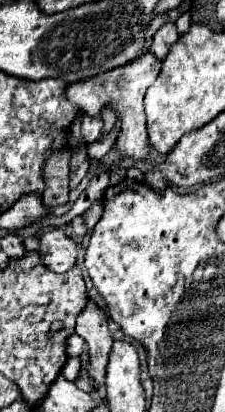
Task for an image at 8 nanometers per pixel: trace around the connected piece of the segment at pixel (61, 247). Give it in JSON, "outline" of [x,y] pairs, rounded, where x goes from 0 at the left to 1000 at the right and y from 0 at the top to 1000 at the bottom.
{"outline":[[[244,556],[182,575],[182,604],[191,633],[218,658],[244,663],[298,663],[342,638],[342,595],[316,575],[298,575],[280,561]]]}

